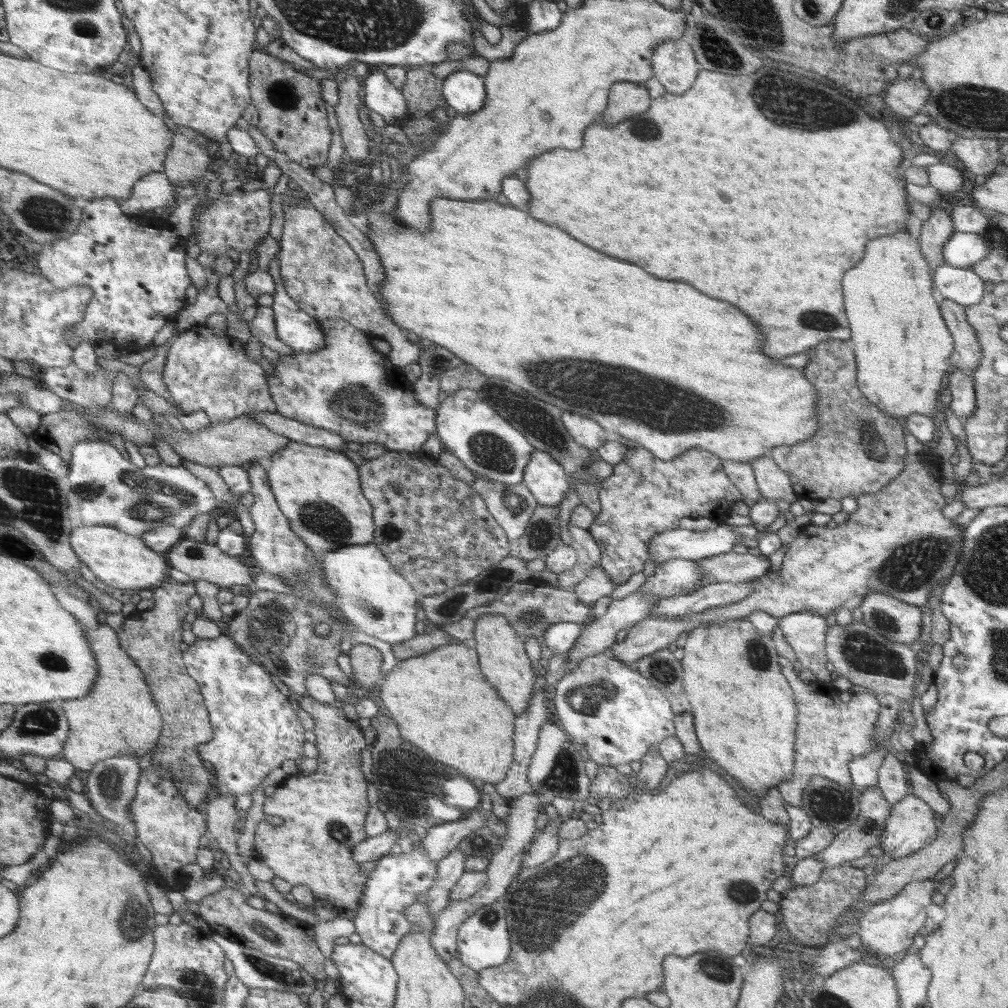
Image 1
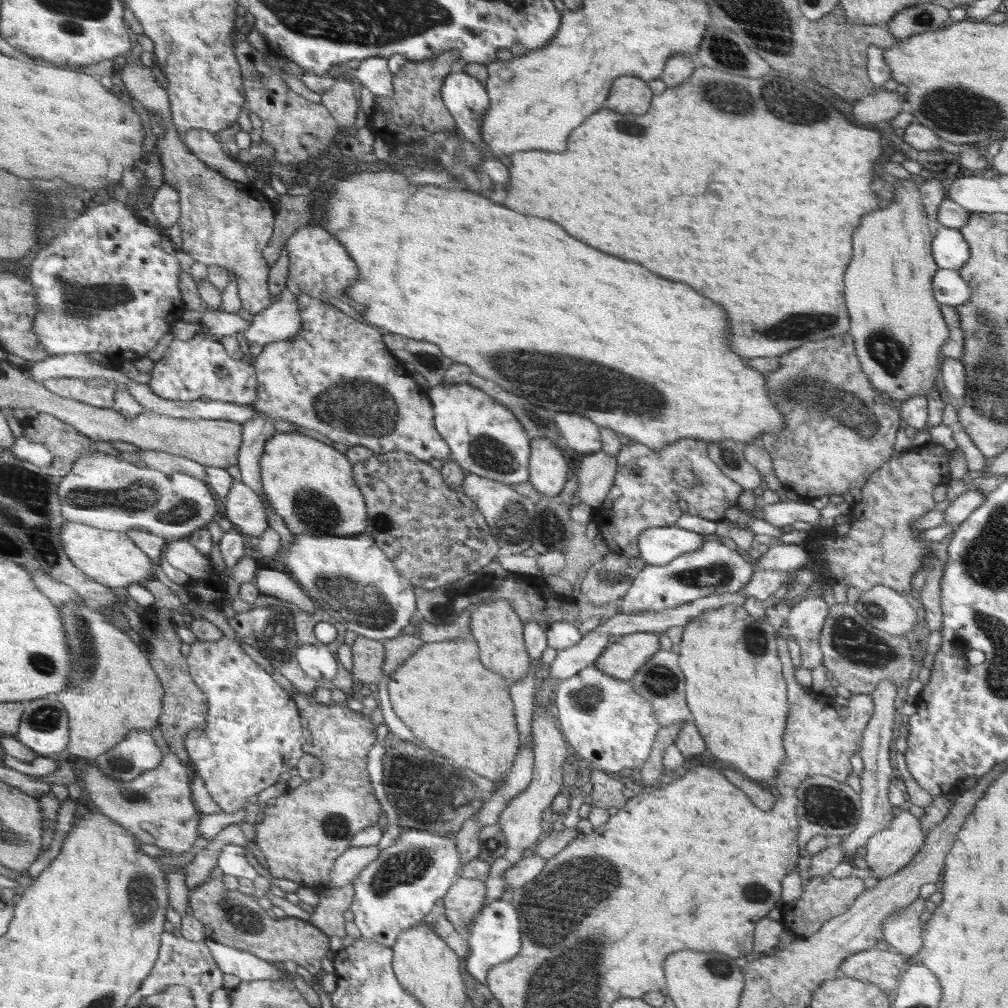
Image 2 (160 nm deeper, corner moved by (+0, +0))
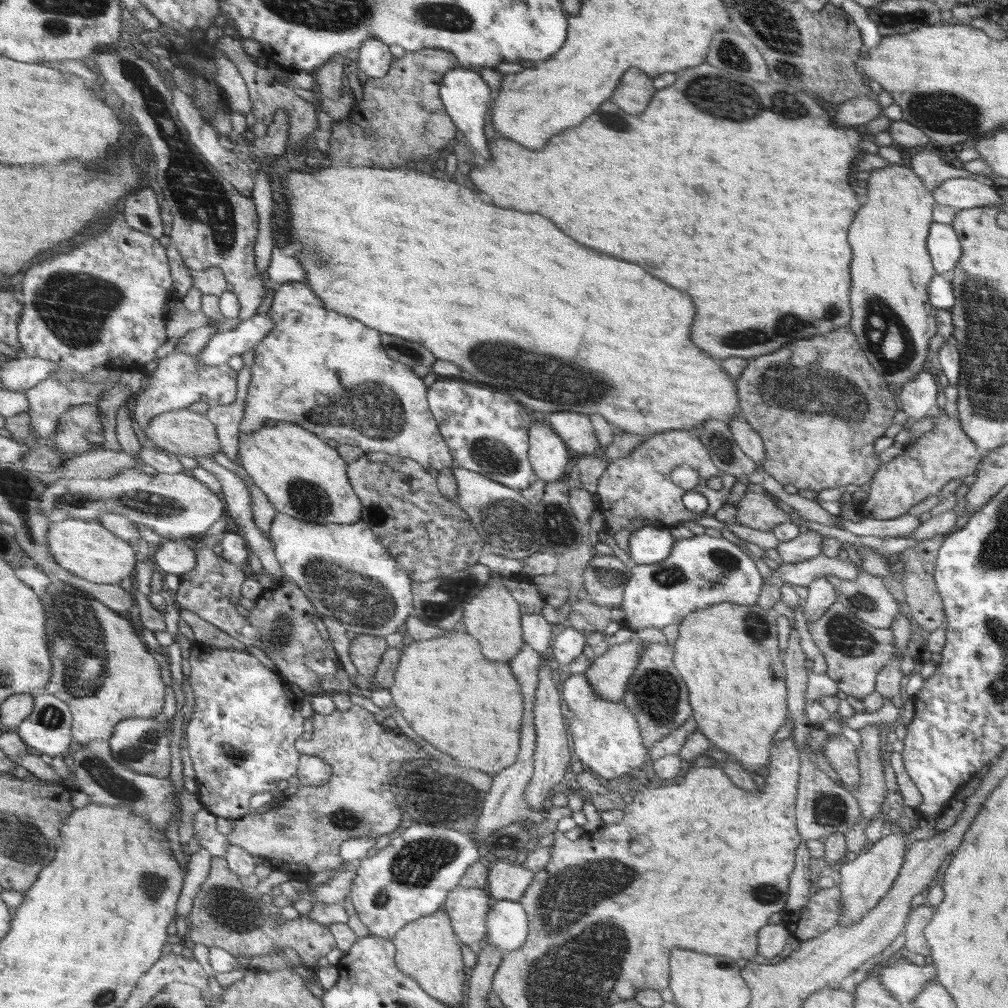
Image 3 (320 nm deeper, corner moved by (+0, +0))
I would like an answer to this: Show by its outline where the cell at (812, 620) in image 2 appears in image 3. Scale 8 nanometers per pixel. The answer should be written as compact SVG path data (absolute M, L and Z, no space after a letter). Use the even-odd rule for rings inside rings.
M820 577L813 580L808 586L808 596L801 601L804 611L804 618L808 621L815 621L825 614L829 608L837 602L834 585L827 577Z

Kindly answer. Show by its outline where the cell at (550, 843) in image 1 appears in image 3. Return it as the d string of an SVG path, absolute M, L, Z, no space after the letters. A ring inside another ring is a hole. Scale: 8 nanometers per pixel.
M500 860L489 870L489 885L486 892L492 904L502 900L520 901L528 885L534 880L535 873L522 863L512 860Z

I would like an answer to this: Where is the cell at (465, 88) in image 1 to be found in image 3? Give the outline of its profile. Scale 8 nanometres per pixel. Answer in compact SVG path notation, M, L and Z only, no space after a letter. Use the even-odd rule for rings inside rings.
M459 66L450 72L446 72L441 82L440 95L441 101L453 119L453 123L457 124L460 135L466 136L468 142L478 150L480 156L484 160L488 160L490 158L489 142L484 135L484 124L488 119L486 112L492 104L492 98L490 87L482 80L479 70L465 69Z

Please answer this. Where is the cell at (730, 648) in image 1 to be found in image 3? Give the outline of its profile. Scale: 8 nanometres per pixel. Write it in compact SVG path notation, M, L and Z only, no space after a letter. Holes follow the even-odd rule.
M718 603L686 615L678 624L679 635L673 646L678 648L674 655L677 671L682 672L686 684L690 684L690 704L694 704L694 720L700 732L706 732L706 736L714 740L713 748L726 750L731 759L753 773L770 762L772 736L786 720L788 672L784 672L780 660L776 615L774 609L766 610L759 604Z

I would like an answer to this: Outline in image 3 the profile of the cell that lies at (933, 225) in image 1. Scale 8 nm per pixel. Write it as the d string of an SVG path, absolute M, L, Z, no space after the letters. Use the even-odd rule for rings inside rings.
M924 149L910 158L910 166L914 172L918 173L925 181L925 186L932 191L942 184L943 180L949 178L968 178L979 181L986 185L994 185L993 178L968 172L968 170L958 169L952 165L946 164L946 161L940 159L940 155L934 149Z

